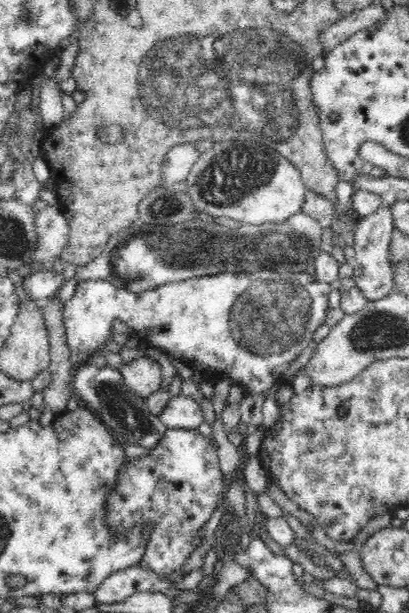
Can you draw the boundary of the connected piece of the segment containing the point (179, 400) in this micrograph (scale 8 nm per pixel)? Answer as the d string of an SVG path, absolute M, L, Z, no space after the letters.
M182 394L171 397L158 412L158 419L167 429L195 429L203 422L203 411L197 402Z

